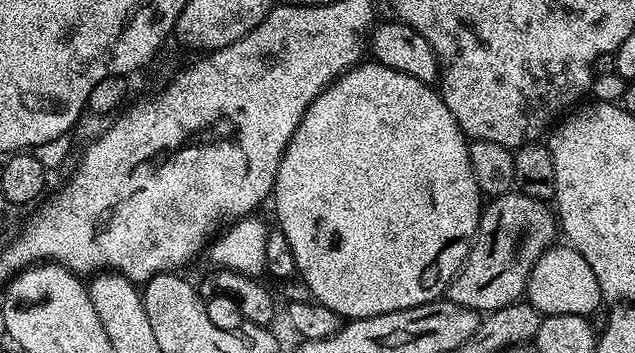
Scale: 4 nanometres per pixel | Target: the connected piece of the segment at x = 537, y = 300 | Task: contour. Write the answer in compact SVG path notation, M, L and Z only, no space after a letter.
M551 246L548 251L543 254L536 262L536 266L530 275L530 281L526 283L525 299L531 304L537 312L543 316L555 316L556 314L576 314L587 318L593 317L593 312L597 308L603 307L602 291L600 290L600 282L596 282L596 274L592 274L592 266L588 266L588 262L584 262L584 258L575 248L569 246Z

